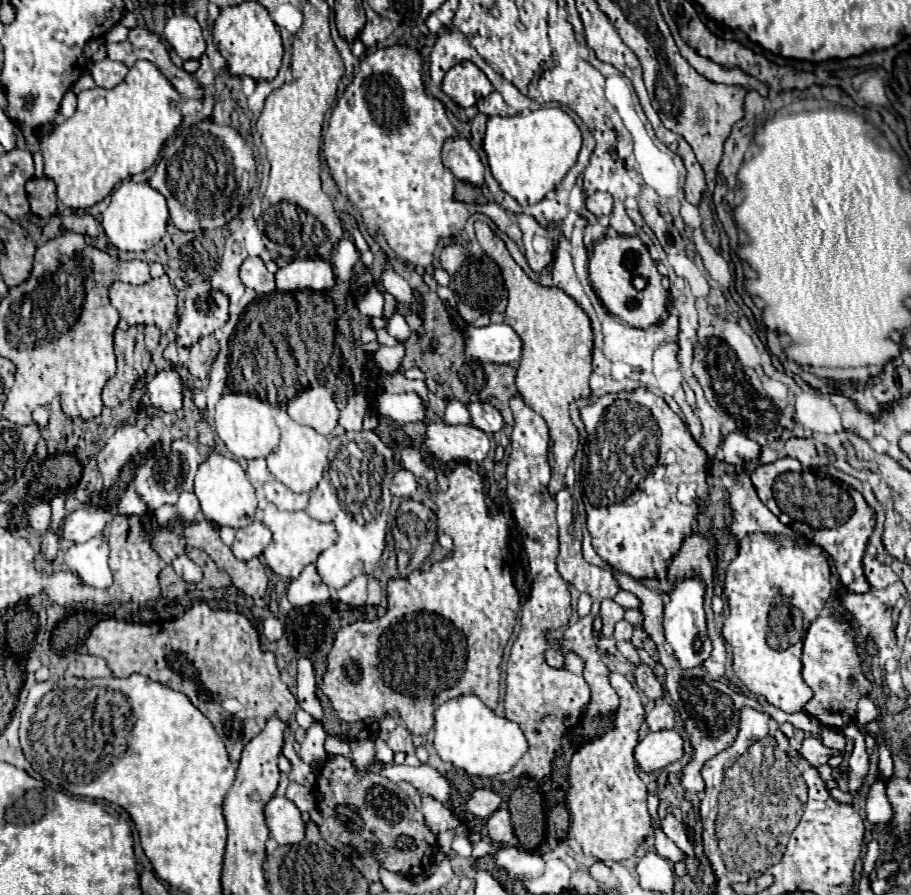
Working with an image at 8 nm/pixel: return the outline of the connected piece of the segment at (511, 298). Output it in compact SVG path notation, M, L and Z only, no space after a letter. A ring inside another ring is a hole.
M476 222L476 238L482 250L506 272L506 286L508 286L508 308L506 308L506 322L518 332L522 340L522 360L516 374L516 388L526 404L538 412L548 428L550 428L550 442L552 442L552 480L550 480L550 494L556 494L560 488L566 486L564 474L570 466L576 448L578 448L578 428L572 424L570 418L570 404L580 398L590 396L588 378L592 372L592 350L594 350L594 334L590 326L588 314L580 308L580 304L566 296L560 288L548 288L534 282L510 256L506 244L492 232L486 222Z

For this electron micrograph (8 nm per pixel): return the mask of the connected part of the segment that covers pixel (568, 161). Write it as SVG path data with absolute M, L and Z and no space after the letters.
M540 108L516 116L490 116L484 136L484 152L492 176L520 206L540 202L554 190L576 164L582 148L582 132L562 108Z

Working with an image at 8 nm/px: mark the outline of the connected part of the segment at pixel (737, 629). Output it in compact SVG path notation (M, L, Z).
M754 532L750 536L744 536L740 540L738 556L730 562L724 582L724 596L728 598L728 616L724 620L724 638L732 648L732 670L736 678L750 690L752 696L762 696L766 702L774 704L776 708L784 712L802 712L804 704L812 698L810 686L802 680L802 636L798 640L780 642L778 638L770 636L768 628L768 612L772 610L772 604L778 600L788 600L788 604L802 610L804 616L804 630L810 626L812 620L818 618L820 610L824 608L826 600L830 598L832 584L830 584L830 566L824 552L818 552L810 546L800 546L796 540L792 544L786 544L784 534L766 534L766 532Z

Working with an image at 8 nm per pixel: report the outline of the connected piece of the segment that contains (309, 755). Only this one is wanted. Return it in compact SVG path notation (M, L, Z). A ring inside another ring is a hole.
M312 722L310 728L306 730L306 740L300 746L300 758L310 764L312 768L318 768L322 762L326 762L328 754L324 750L324 740L328 738L326 730L322 728L320 722Z

